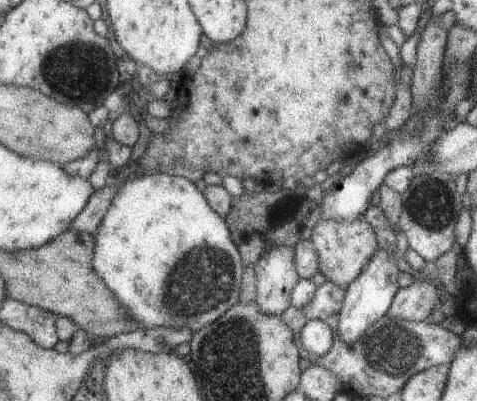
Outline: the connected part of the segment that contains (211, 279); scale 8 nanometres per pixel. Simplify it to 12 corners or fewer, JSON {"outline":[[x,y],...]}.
{"outline":[[127,181],[93,271],[143,329],[240,301],[229,225],[192,181]]}

